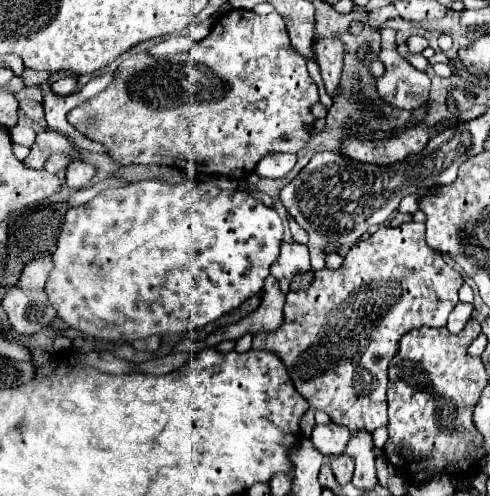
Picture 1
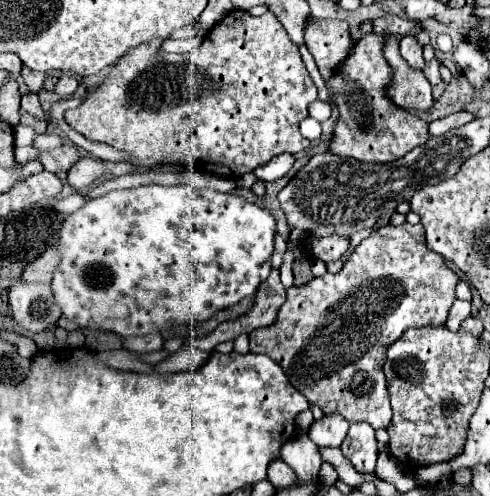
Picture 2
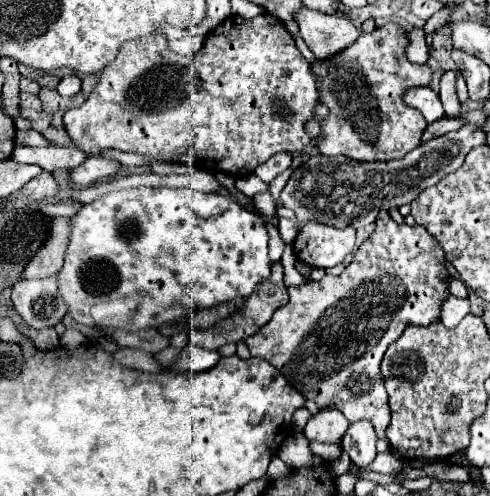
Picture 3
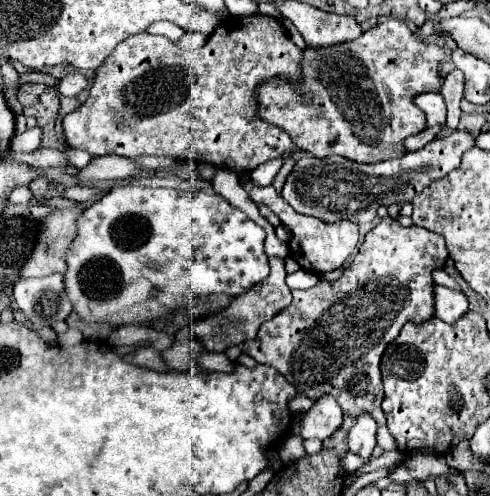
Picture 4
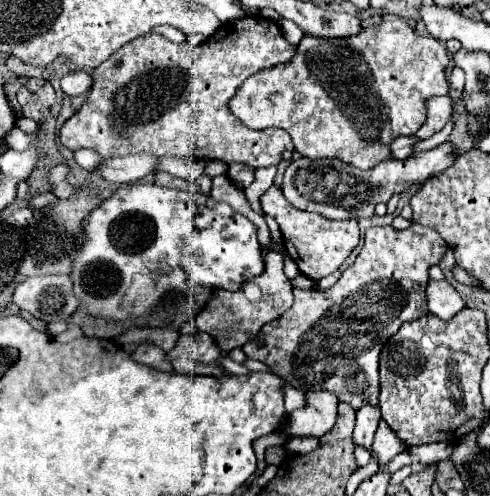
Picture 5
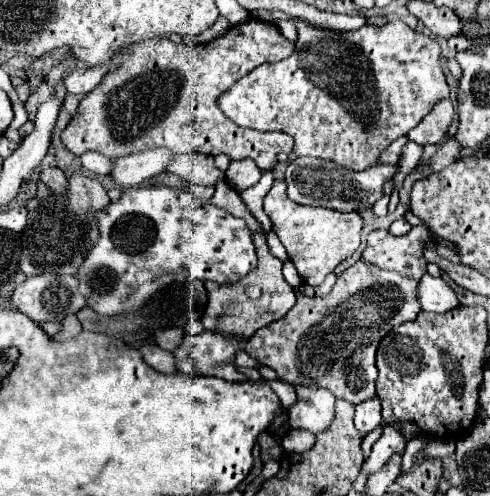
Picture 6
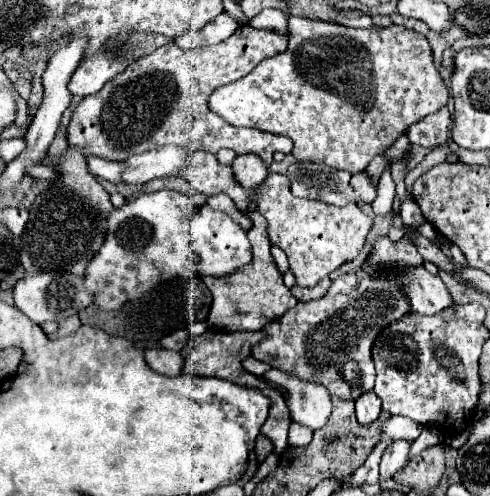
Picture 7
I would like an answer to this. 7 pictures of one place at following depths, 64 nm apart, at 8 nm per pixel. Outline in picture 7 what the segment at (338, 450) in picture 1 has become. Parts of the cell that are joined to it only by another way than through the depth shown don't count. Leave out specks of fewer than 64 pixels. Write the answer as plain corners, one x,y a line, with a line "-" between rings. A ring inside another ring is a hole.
270,370
264,374
264,378
284,390
284,398
294,422
304,424
312,430
318,430
326,424
332,412
332,404
330,394
322,384
296,378
294,374
282,370

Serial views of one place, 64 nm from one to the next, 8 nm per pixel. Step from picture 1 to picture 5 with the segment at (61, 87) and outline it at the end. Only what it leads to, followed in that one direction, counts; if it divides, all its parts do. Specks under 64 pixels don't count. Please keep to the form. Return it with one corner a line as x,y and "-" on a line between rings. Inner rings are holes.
74,70
62,78
62,90
66,96
76,96
76,94
86,94
92,88
92,74
86,70

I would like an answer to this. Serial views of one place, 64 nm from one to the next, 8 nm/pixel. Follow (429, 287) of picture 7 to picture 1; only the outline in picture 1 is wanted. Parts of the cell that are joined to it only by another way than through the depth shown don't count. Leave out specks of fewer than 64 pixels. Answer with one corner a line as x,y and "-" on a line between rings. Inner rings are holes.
458,302
458,304
454,306
454,310
450,312
450,316
448,316
446,328
448,328
452,334
460,332
460,330
464,328
464,324
470,320
470,314
472,314
472,304
462,304
462,302

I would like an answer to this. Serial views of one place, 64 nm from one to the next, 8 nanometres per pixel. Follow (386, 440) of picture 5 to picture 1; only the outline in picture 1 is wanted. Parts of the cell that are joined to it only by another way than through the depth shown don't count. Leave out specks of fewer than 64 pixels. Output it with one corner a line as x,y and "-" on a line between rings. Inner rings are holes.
408,222
408,224
402,224
398,228
392,228
392,226
382,226
378,228
374,234
370,234
366,240
360,240
352,246
352,250
346,254
344,258
344,264
338,268
338,270
320,270
320,272
314,272
314,280
312,284
306,288
306,290
300,290
300,292
288,292
286,296
286,304
284,304
284,322
278,330
274,332
258,332
254,334
254,340
252,340
252,348
254,350
268,350
268,352
274,352
280,356
280,360
284,362
290,378
292,378
292,384
296,386
296,390
308,400
308,404
316,410
322,410
326,412
334,422
338,424
344,424
350,428
350,432
354,432
356,428
368,428
370,432
380,428
380,426
386,426
388,424
388,400
386,400
386,384
388,384
388,362
392,360
392,356
396,354
396,348
398,348
398,340
404,332
408,330
414,330
414,328
422,328
422,326
432,326
432,328
440,328
440,326
446,326
446,318
448,314
452,312
452,308
458,304
458,288
462,286
462,276
460,272
456,272
454,268
450,268
444,258
440,256
440,252
428,248
426,240
424,240
424,224
416,224
416,222

